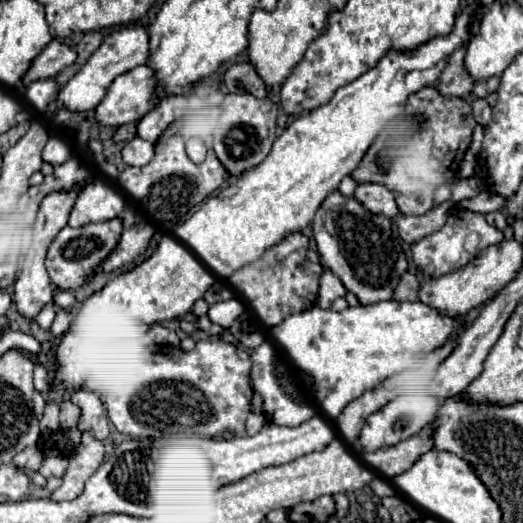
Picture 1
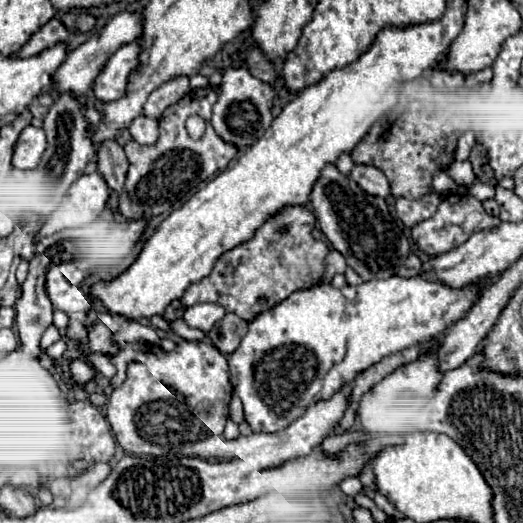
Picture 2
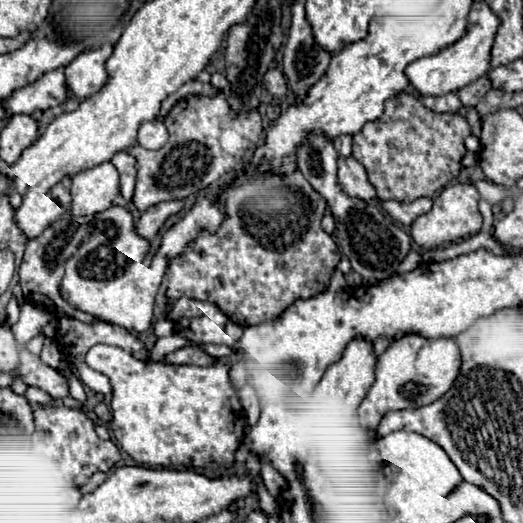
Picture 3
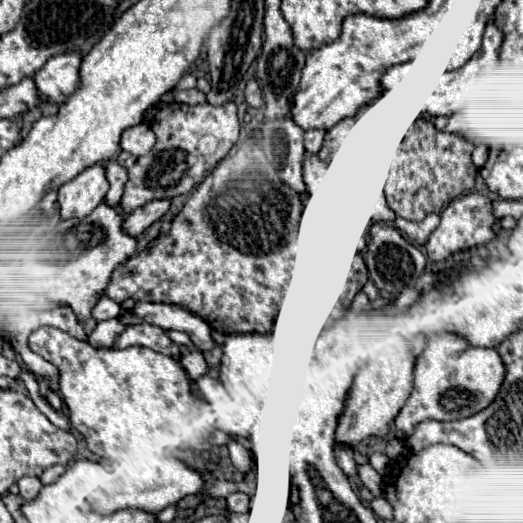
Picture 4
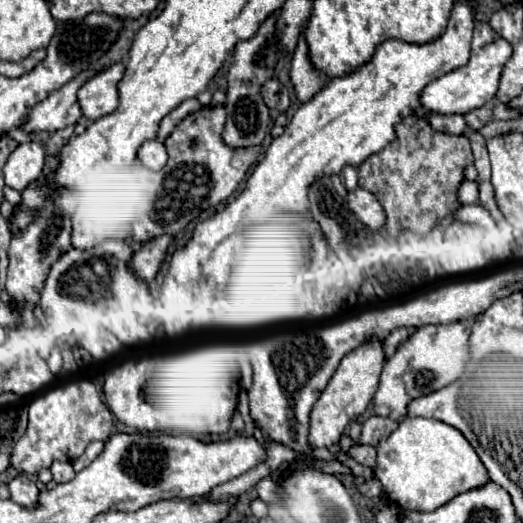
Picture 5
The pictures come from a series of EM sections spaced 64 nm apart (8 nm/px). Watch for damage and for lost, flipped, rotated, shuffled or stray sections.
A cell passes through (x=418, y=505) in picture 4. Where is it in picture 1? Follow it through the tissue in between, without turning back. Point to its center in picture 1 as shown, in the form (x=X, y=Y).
(x=440, y=502)

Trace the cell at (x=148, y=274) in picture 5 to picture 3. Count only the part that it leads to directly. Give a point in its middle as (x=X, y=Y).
(x=148, y=224)

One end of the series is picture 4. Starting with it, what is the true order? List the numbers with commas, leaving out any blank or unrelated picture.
4, 3, 5, 2, 1

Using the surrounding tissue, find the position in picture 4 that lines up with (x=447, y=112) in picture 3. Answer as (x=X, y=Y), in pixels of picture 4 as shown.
(x=456, y=126)

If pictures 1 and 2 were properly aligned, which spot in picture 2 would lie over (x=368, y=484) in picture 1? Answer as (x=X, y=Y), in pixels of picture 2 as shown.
(x=347, y=488)

